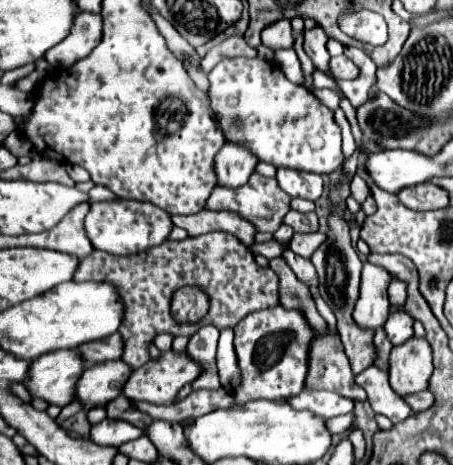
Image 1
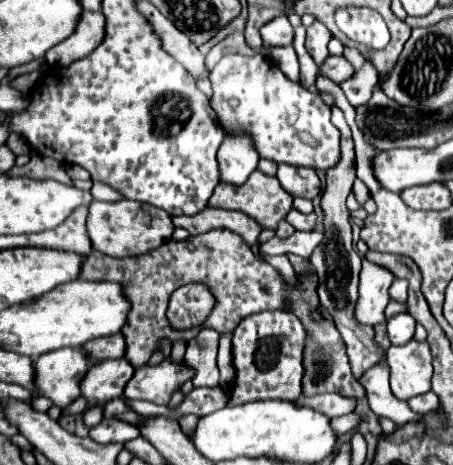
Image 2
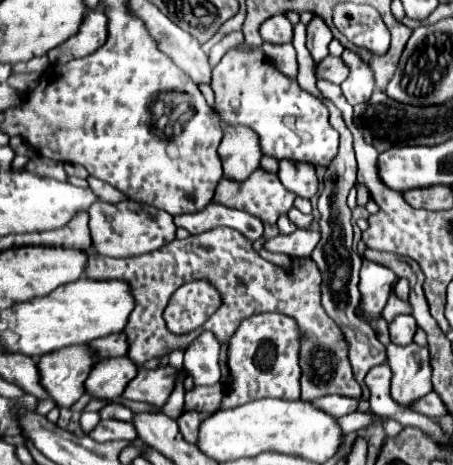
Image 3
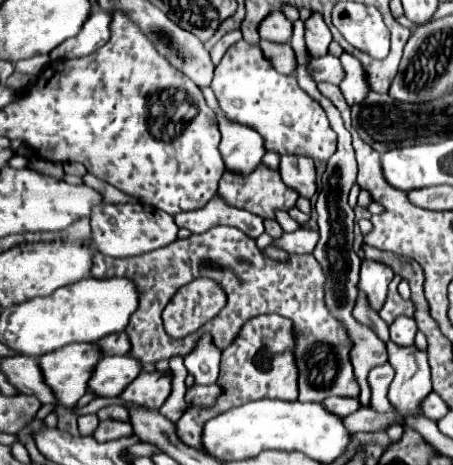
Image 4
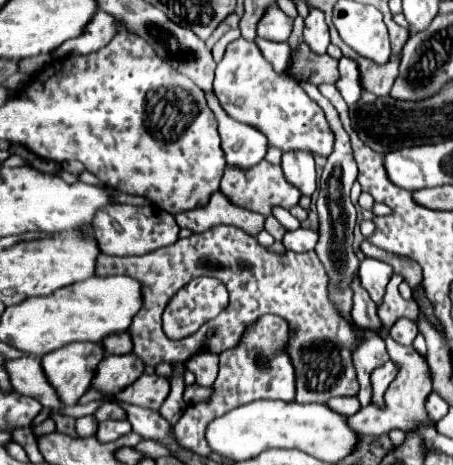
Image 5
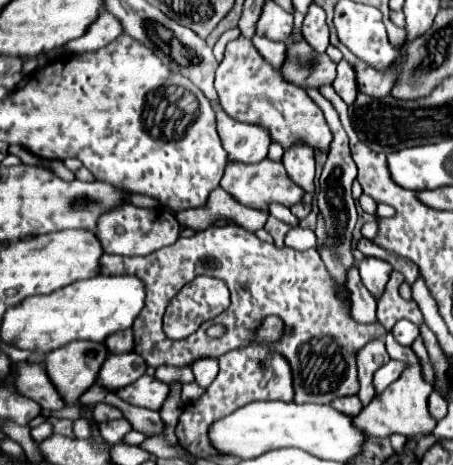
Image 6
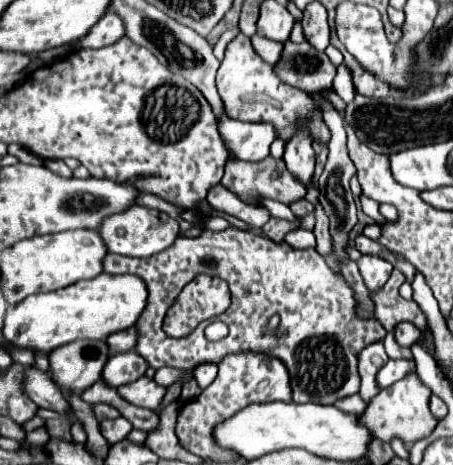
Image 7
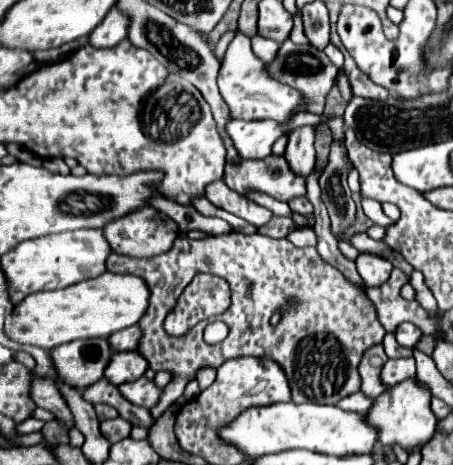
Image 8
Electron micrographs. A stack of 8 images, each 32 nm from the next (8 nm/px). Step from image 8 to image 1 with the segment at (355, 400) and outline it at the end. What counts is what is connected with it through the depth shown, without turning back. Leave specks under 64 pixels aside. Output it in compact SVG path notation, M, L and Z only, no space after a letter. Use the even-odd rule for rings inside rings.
M302 390L298 396L288 400L296 410L310 410L318 416L334 418L340 414L348 414L354 410L354 400L348 400L344 396L338 396L334 392L324 392L324 390Z

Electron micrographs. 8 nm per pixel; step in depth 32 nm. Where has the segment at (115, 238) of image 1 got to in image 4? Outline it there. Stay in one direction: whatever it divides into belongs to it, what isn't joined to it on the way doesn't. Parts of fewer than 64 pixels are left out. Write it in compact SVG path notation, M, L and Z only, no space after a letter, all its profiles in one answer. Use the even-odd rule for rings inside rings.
M100 204L92 210L90 226L96 250L114 258L138 256L160 246L168 246L176 240L178 234L178 226L170 214L146 204Z

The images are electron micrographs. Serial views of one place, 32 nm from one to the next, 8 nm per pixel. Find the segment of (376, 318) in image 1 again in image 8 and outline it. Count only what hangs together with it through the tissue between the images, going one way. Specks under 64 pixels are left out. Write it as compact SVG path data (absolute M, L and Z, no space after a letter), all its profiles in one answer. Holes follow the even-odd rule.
M358 254L358 258L354 262L356 262L356 270L362 276L366 286L384 284L392 270L390 260L378 256L378 254Z

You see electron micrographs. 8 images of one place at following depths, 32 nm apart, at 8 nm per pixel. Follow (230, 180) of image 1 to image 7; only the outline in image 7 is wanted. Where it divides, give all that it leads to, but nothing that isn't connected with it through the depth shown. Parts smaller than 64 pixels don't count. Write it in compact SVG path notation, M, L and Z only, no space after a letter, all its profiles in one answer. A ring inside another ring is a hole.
M222 116L220 134L226 148L238 160L258 162L270 154L270 144L276 140L276 128L268 122L242 122Z

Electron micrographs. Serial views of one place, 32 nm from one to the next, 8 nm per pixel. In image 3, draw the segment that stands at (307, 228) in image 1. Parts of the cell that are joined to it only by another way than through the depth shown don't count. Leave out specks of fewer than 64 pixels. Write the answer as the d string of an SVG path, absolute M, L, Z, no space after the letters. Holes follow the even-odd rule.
M290 208L288 210L288 216L294 220L294 224L298 228L308 228L310 222L312 222L312 214L302 214L298 208Z

